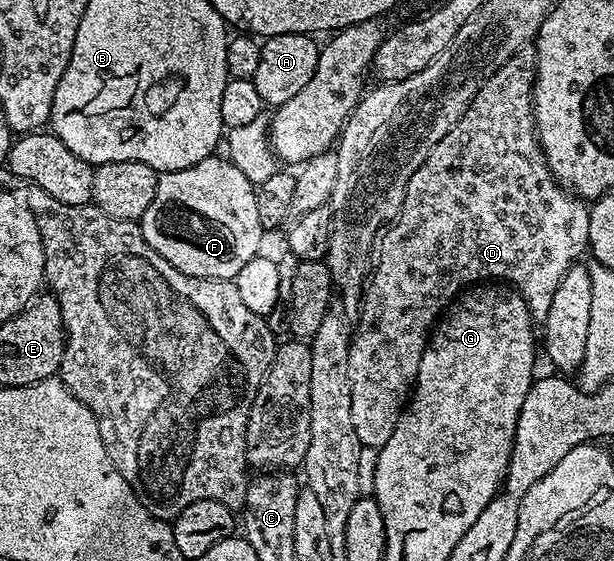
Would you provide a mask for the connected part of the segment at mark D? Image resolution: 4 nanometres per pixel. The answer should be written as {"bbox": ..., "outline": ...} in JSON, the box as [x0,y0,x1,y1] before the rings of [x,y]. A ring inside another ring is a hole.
{"bbox":[348,45,590,447],"outline":[[[525,45],[506,61],[490,76],[478,89],[474,101],[462,113],[462,117],[434,145],[430,157],[422,161],[422,165],[410,177],[406,185],[406,197],[404,198],[404,208],[400,211],[400,216],[396,218],[392,228],[386,233],[384,245],[380,250],[380,260],[376,263],[376,270],[372,272],[371,279],[366,284],[364,298],[360,305],[358,318],[354,323],[354,334],[348,344],[348,368],[350,369],[350,417],[354,421],[354,433],[358,433],[358,441],[361,447],[384,447],[386,441],[394,433],[394,429],[400,420],[400,414],[404,412],[405,406],[413,390],[418,365],[422,361],[422,353],[428,348],[429,338],[438,322],[445,314],[446,308],[467,288],[469,285],[479,284],[481,281],[499,281],[504,285],[511,285],[520,292],[526,301],[528,312],[532,314],[533,320],[537,324],[543,325],[546,321],[546,313],[550,313],[550,301],[554,301],[554,289],[566,277],[566,269],[570,269],[572,264],[581,258],[580,254],[588,251],[588,238],[590,237],[590,217],[589,208],[585,200],[567,192],[557,183],[552,175],[552,170],[548,167],[548,162],[544,156],[536,137],[536,122],[532,112],[532,83],[536,79],[536,49],[535,46]]]}

